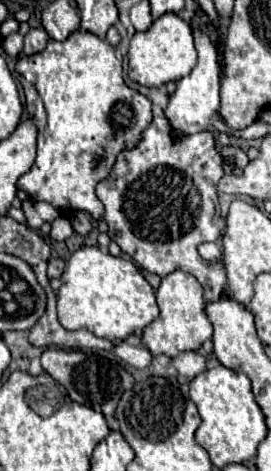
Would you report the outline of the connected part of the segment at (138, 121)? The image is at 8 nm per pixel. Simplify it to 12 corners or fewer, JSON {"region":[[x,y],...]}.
{"region":[[90,32],[16,72],[38,126],[18,180],[102,218],[94,188],[152,122]]}

